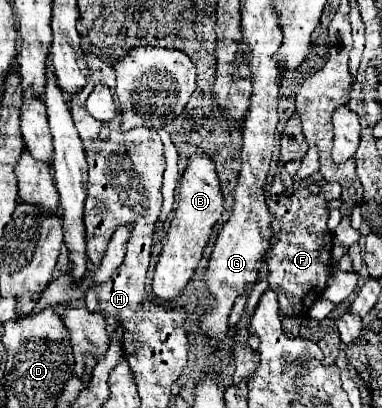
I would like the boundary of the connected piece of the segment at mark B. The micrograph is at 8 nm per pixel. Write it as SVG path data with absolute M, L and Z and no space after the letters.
M198 153L198 155L190 157L190 163L182 175L178 193L180 193L180 203L174 209L176 215L162 241L162 253L158 257L158 263L154 269L154 281L152 281L154 297L160 303L174 301L180 295L180 291L184 289L184 285L190 281L190 277L202 257L202 249L210 239L212 227L216 225L216 221L220 219L220 213L224 211L224 197L222 197L222 191L218 185L218 175L216 175L212 159L208 155Z

